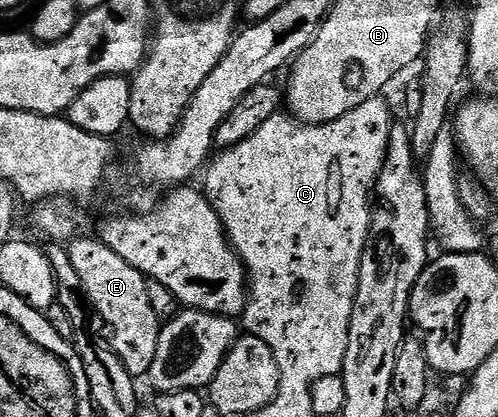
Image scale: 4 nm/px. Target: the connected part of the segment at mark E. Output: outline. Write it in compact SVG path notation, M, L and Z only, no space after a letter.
M76 238L70 244L69 250L73 269L77 269L77 277L81 277L81 285L85 285L85 293L89 293L96 315L108 328L135 323L135 351L124 350L123 363L131 368L132 372L150 372L151 363L157 353L157 345L160 343L161 319L153 309L153 305L149 305L148 280L136 267L117 257L117 253L113 253L113 249L109 249L98 238L83 238Z

